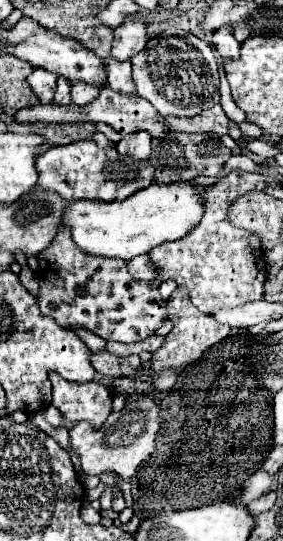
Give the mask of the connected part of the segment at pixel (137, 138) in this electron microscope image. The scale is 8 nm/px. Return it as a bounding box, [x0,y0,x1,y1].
[118,131,150,159]

